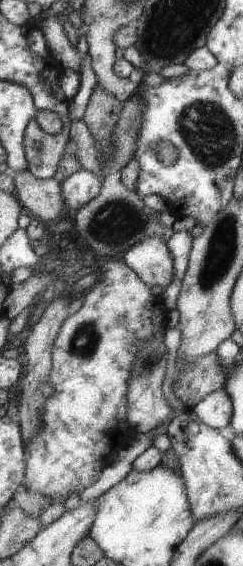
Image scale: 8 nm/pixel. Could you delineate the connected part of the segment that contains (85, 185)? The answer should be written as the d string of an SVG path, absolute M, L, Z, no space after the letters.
M84 168L72 173L60 183L60 195L70 215L77 207L88 203L99 192L102 177Z

